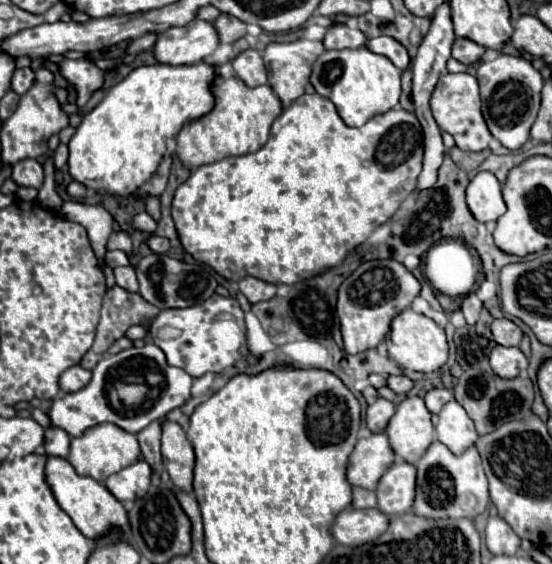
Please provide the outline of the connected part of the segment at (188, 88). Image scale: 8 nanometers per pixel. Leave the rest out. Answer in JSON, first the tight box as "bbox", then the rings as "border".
{"bbox":[70,62,214,196],"border":[[[206,62],[192,66],[154,64],[132,70],[122,82],[114,84],[104,94],[104,100],[94,110],[82,118],[70,138],[70,176],[96,192],[116,196],[134,194],[156,172],[166,152],[166,138],[176,136],[192,118],[200,118],[212,110],[212,80],[214,66]]]}

